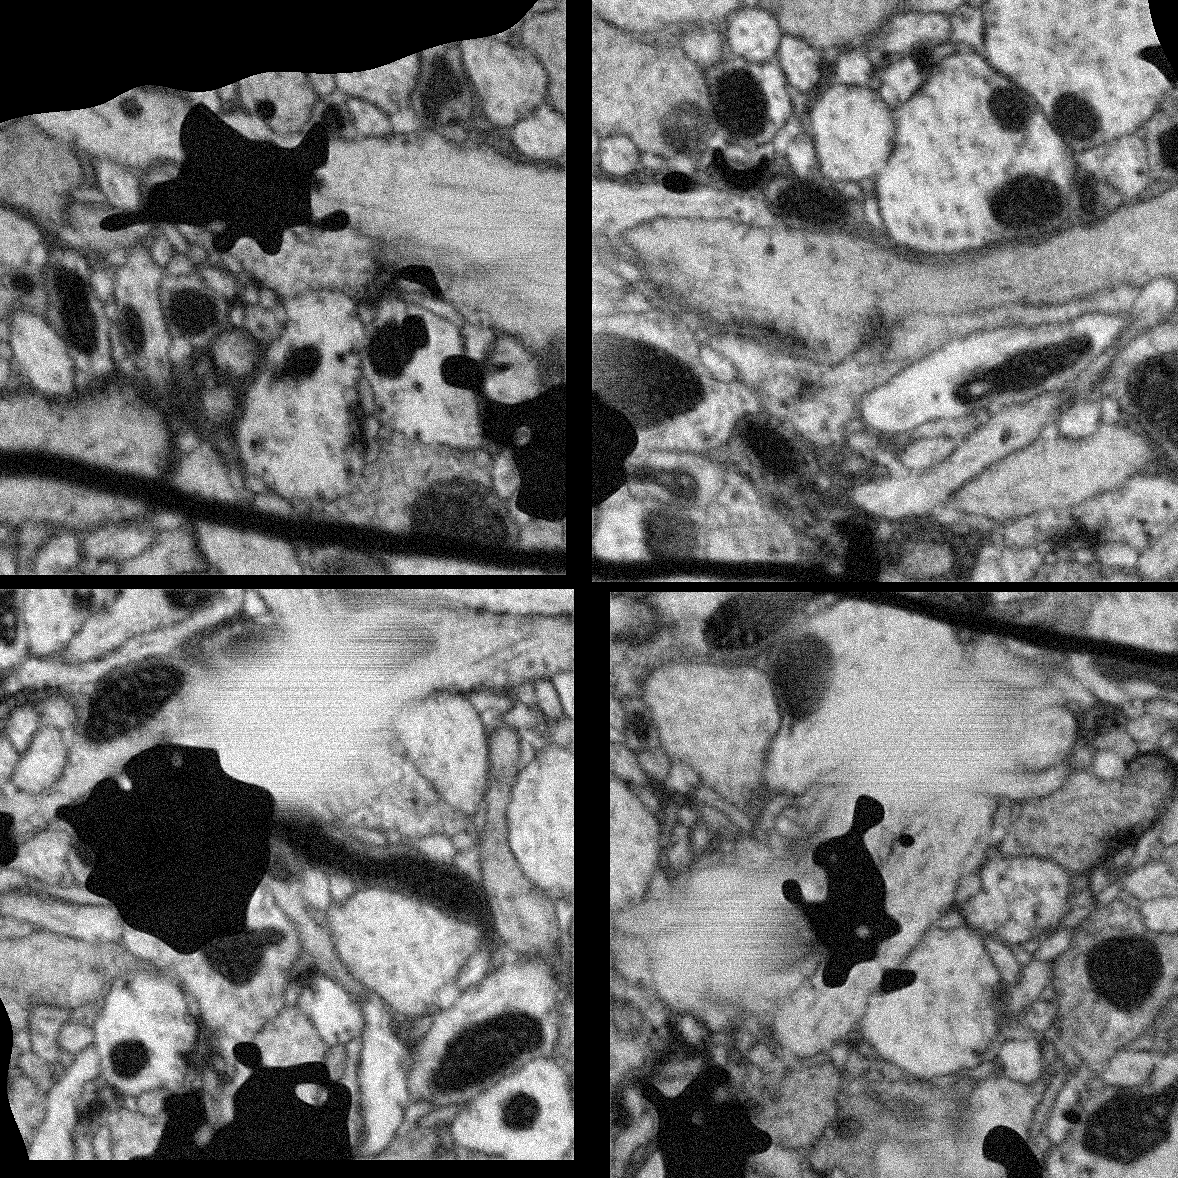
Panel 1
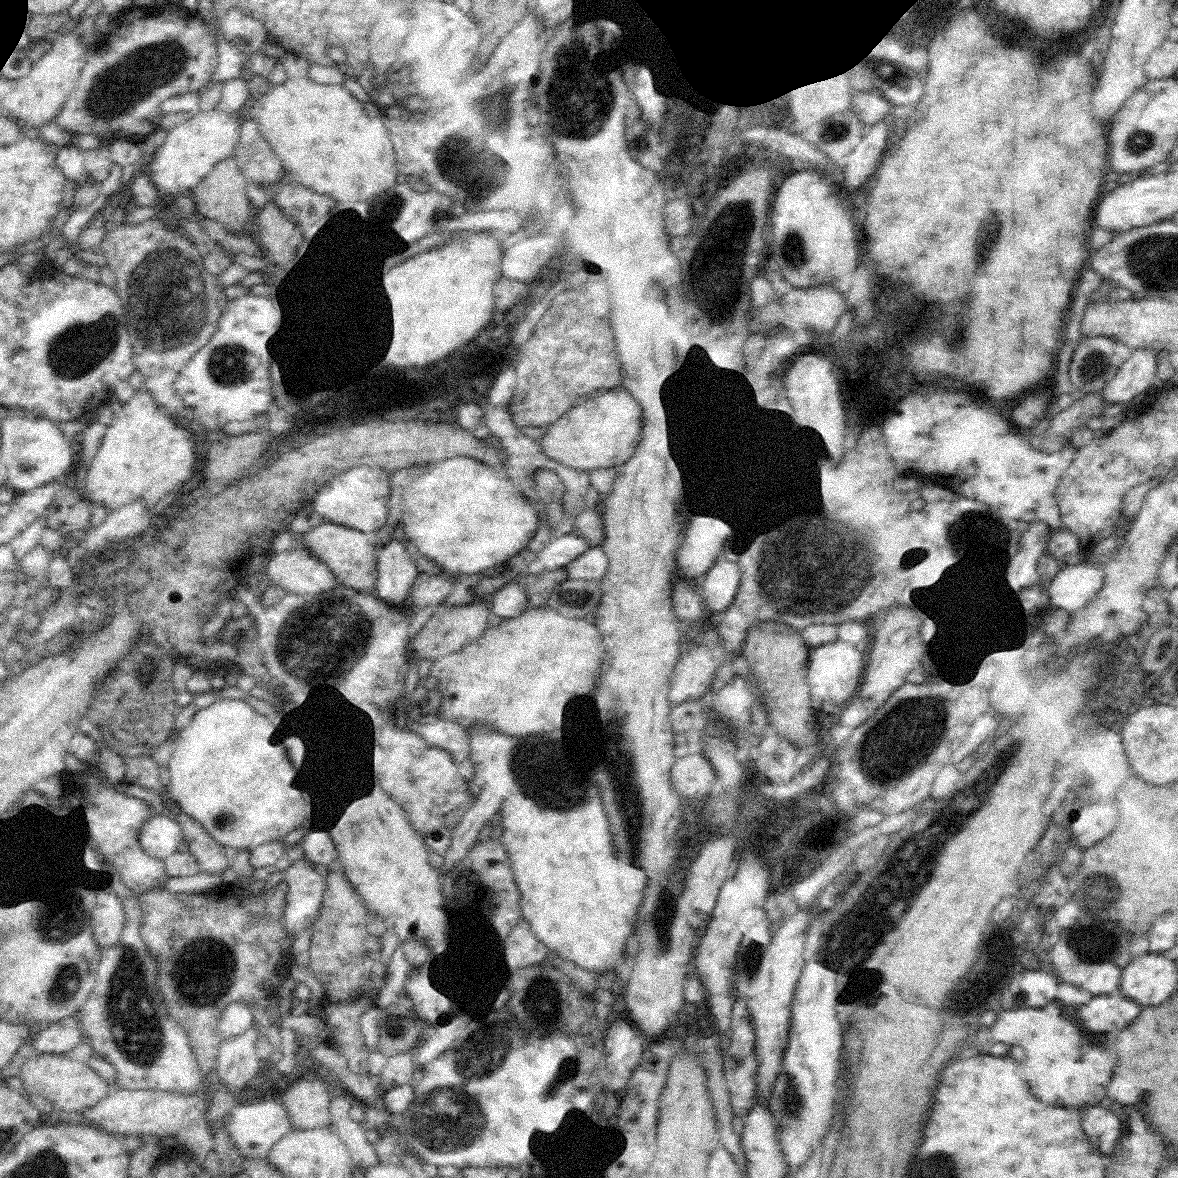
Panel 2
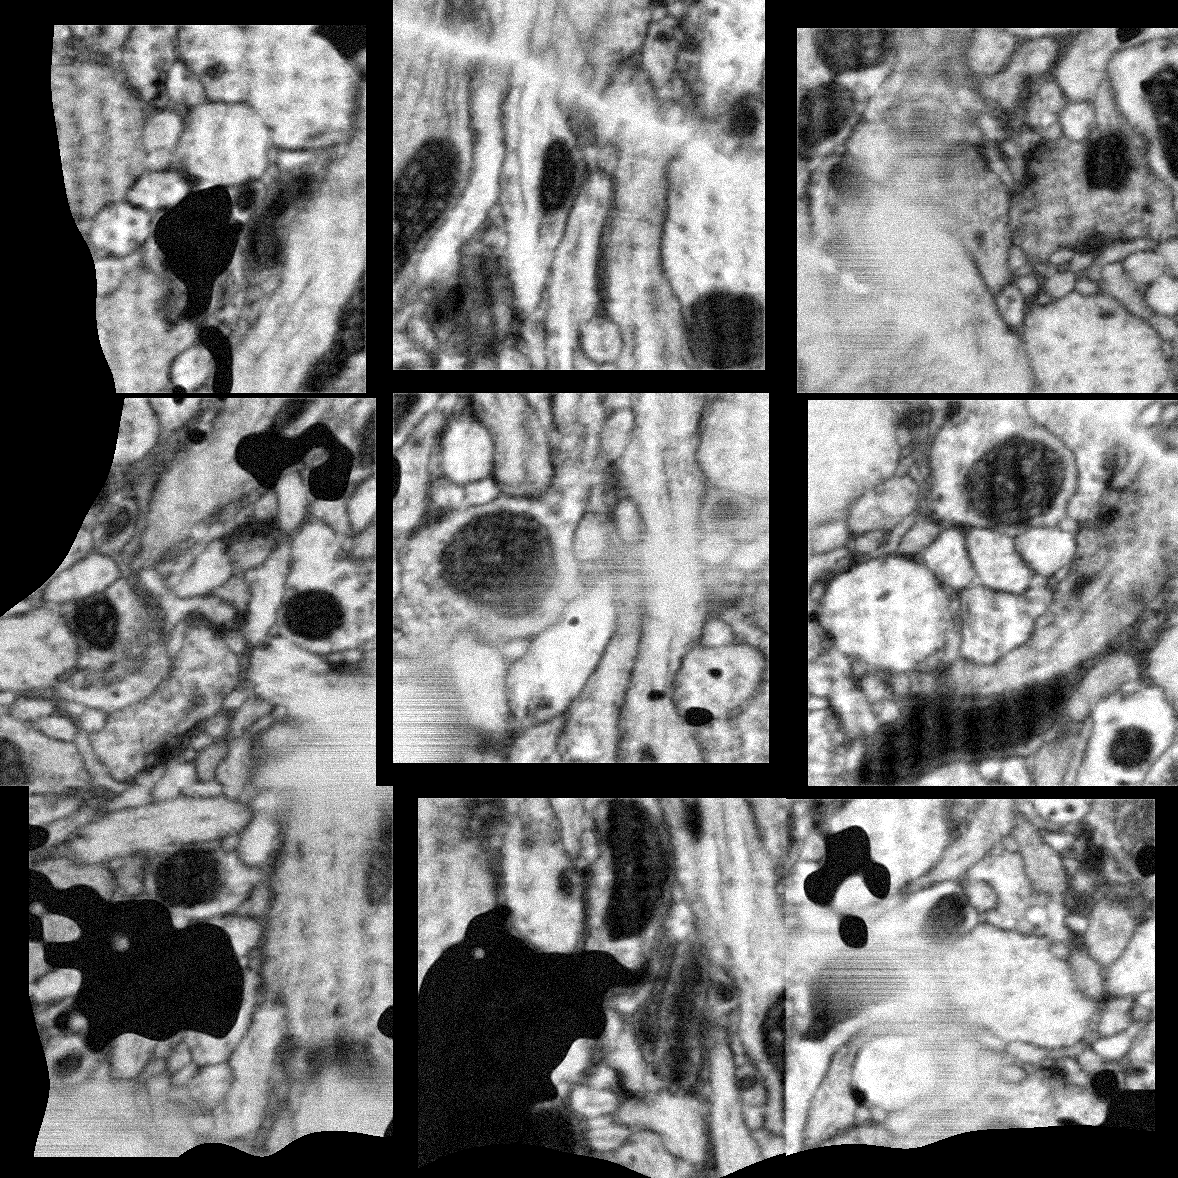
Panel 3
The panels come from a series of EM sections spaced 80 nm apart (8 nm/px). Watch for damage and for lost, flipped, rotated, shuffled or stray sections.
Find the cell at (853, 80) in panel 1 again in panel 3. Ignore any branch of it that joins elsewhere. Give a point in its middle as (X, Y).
(163, 132)

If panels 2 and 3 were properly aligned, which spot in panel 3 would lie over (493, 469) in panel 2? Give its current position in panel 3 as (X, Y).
(864, 663)

